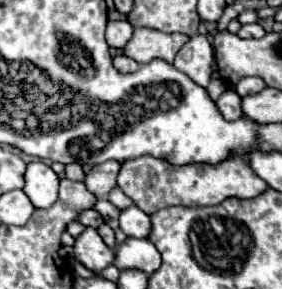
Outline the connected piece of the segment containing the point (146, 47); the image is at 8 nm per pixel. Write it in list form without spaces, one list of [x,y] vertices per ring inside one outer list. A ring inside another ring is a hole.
[[[138,27],[134,29],[134,37],[130,39],[128,47],[124,47],[124,55],[140,65],[150,63],[152,59],[164,59],[168,63],[174,63],[176,53],[184,43],[188,43],[188,39],[188,35],[180,33],[168,35],[150,27]]]

